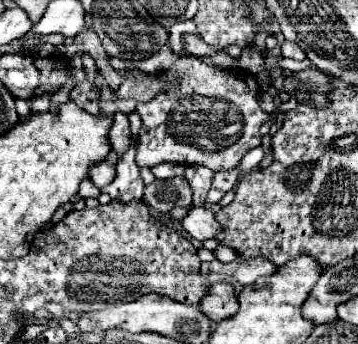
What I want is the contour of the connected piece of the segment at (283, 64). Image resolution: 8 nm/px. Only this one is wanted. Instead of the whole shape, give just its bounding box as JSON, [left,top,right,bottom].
[265,58,311,72]

